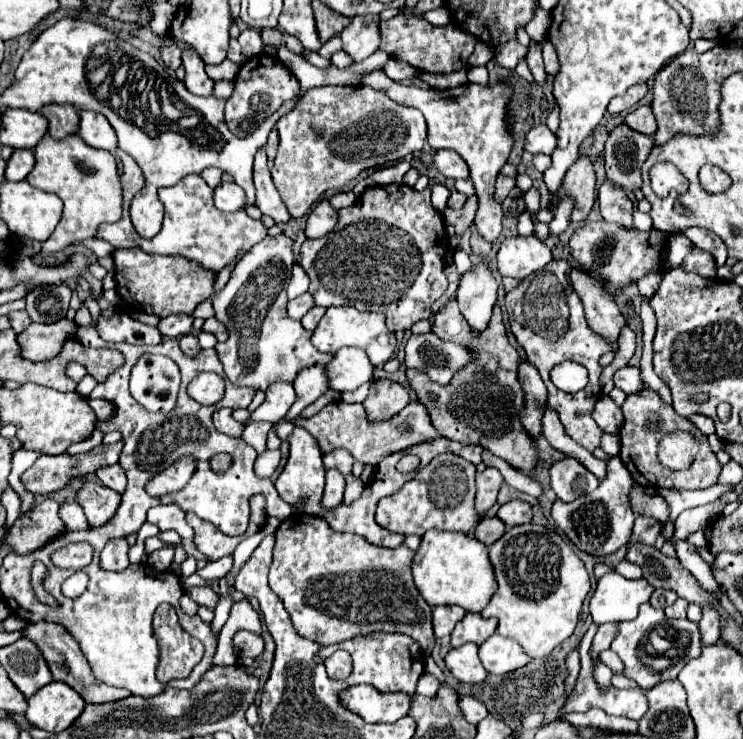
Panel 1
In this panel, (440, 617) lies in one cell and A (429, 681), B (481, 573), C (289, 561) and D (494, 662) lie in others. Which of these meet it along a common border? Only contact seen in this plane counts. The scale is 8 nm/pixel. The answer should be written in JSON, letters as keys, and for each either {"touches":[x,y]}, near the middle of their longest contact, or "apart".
{"A":"apart","B":{"touches":[451,605]},"C":{"touches":[432,624]},"D":"apart"}

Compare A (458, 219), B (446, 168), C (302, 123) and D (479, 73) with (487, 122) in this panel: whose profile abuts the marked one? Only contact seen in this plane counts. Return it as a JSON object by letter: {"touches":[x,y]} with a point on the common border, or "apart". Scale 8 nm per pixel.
{"A":{"touches":[477,207]},"B":{"touches":[459,156]},"C":{"touches":[401,105]},"D":{"touches":[477,83]}}

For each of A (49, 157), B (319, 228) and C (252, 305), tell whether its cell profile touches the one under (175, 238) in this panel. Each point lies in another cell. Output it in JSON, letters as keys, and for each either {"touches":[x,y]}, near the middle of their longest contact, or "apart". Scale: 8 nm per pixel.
{"A":{"touches":[122,195]},"B":"apart","C":{"touches":[257,243]}}

